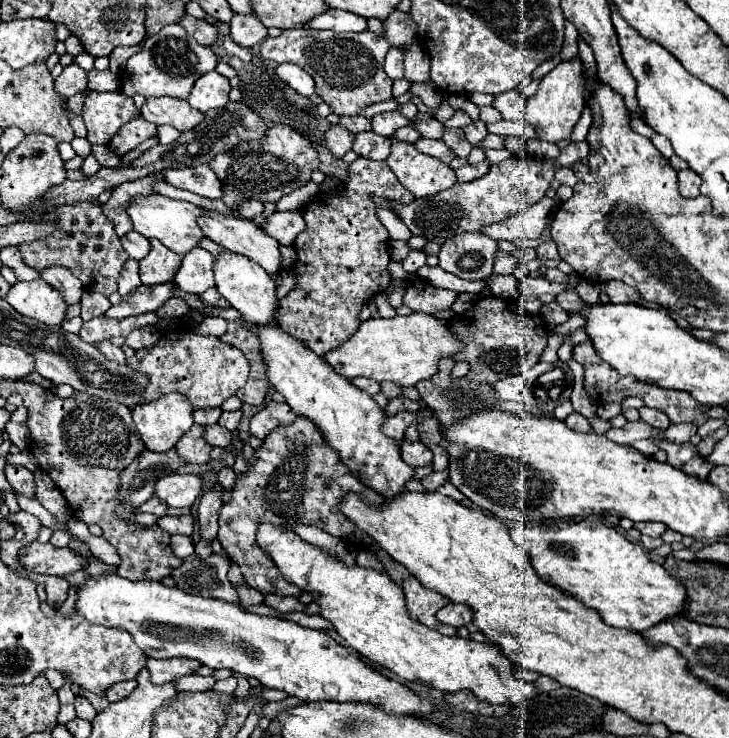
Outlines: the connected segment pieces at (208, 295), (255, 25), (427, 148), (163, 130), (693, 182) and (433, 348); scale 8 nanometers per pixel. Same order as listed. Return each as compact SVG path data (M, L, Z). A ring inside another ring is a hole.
M210 288L210 290L206 290L204 294L202 294L202 300L204 300L204 304L210 304L210 306L228 306L226 304L226 300L218 294L218 290L216 288Z
M234 14L230 22L230 36L238 46L252 48L254 44L260 44L268 36L268 32L266 32L266 26L254 14L250 16Z
M418 138L418 140L414 142L414 146L416 146L418 150L422 150L422 152L426 152L426 154L430 154L430 156L434 156L434 158L446 162L446 164L450 164L450 162L456 158L456 154L454 154L442 140Z
M158 126L158 140L160 140L160 144L170 144L178 136L180 136L180 132L174 130L172 126Z
M692 170L678 172L678 190L684 198L696 198L700 194L700 184L700 176L696 176Z
M412 312L410 316L394 316L394 318L370 318L360 324L358 332L344 342L336 352L326 354L326 362L334 368L336 374L346 378L366 376L376 382L390 380L398 386L416 386L420 380L428 380L438 372L438 362L442 356L454 356L464 348L450 328L446 320L440 320L430 314Z

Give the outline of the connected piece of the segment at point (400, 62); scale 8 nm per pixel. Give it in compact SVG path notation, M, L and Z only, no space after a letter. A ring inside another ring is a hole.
M390 48L388 56L386 56L384 70L392 80L404 78L404 54L402 54L400 48Z

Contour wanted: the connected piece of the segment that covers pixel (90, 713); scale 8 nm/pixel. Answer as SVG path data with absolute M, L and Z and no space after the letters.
M79 695L76 696L74 707L76 716L88 721L92 721L97 714L91 703L85 697Z

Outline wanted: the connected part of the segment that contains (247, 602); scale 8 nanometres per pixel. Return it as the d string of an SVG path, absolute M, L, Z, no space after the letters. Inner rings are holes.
M238 584L238 586L234 586L236 588L236 592L238 592L238 596L240 596L240 602L244 604L244 606L258 606L258 604L262 604L264 602L264 598L262 598L262 594L258 592L258 590L254 590L254 588L250 588L250 586L244 586L244 584Z

